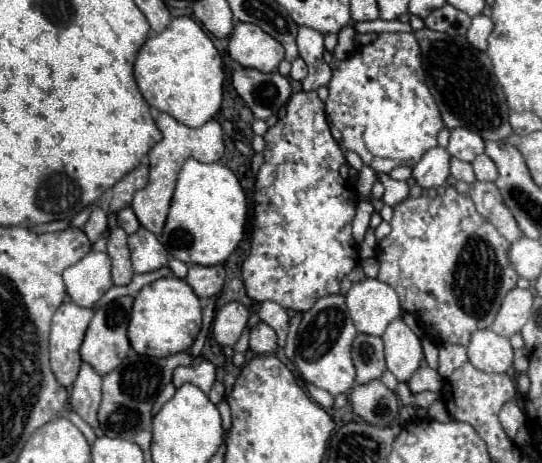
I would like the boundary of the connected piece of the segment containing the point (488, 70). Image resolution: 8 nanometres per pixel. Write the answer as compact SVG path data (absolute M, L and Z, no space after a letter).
M429 28L411 30L419 40L423 52L423 66L427 72L427 86L441 110L443 122L449 130L469 128L481 134L485 140L505 140L511 134L509 106L499 86L491 60L485 52L473 48L461 36L449 36L443 32L433 32Z

